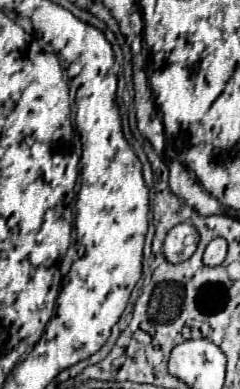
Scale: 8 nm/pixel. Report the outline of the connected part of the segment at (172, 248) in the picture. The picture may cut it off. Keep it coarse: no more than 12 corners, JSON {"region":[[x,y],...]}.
{"region":[[190,223],[172,227],[164,257],[182,263],[196,251],[200,235]]}

